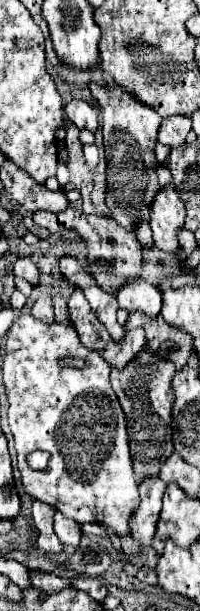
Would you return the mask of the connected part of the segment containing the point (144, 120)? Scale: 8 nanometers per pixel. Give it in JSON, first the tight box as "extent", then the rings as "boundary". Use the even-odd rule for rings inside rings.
{"extent":[90,83,162,231],"boundary":[[[92,83],[90,91],[92,99],[96,99],[102,111],[102,135],[106,147],[106,207],[118,225],[134,231],[140,221],[150,221],[150,205],[160,189],[156,177],[158,161],[154,157],[154,145],[158,143],[162,117],[154,109],[138,103],[120,87],[104,89]]]}

